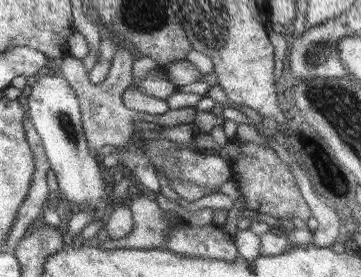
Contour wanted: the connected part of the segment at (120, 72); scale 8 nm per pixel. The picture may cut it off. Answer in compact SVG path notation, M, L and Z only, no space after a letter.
M117 45L116 52L113 54L112 67L107 72L107 77L99 83L93 84L87 79L88 71L84 70L81 60L75 59L69 55L64 55L56 60L57 69L61 75L73 87L73 93L77 96L81 106L81 123L84 138L88 142L88 148L94 154L99 154L99 149L103 145L113 145L123 147L128 143L129 135L133 132L133 121L148 121L157 123L163 127L172 127L178 124L192 123L195 115L194 107L181 107L177 109L168 109L163 115L147 115L139 113L132 109L127 109L122 102L122 95L132 83L131 64L133 56L124 45Z

